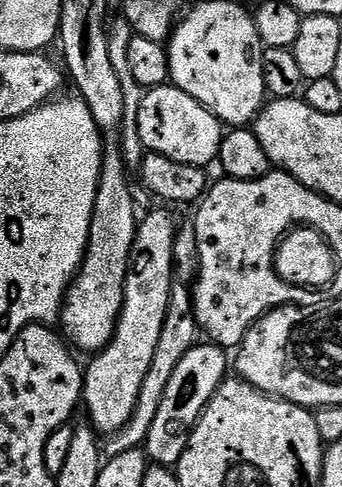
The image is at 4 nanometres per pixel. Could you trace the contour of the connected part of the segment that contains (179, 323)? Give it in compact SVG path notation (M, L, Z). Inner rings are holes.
M173 283L170 296L170 307L167 308L166 321L162 326L161 339L158 340L157 351L154 352L154 361L150 366L146 379L142 382L142 389L138 396L138 404L135 405L134 416L128 421L116 435L113 435L107 444L104 452L108 458L116 457L118 454L140 448L145 439L148 438L150 427L154 424L155 413L165 395L166 385L170 382L170 377L174 374L174 369L178 362L182 360L186 352L197 343L198 327L196 315L192 311L191 289L185 283Z

